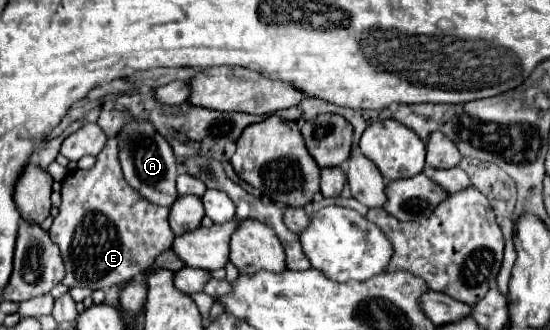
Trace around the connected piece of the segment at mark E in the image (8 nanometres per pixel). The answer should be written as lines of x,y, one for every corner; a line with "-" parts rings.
108,139
106,147
98,153
96,165
88,171
76,169
66,175
62,181
62,205
60,213
54,217
54,223
50,227
52,241
58,243
64,263
66,263
66,277
64,285
76,285
76,287
90,287
90,289
110,289
114,285
122,285
130,281
132,277
148,271
156,257
172,247
174,233
168,225
168,209
150,205
146,199
142,199
130,185
126,183
120,163
118,163
118,143
116,139

